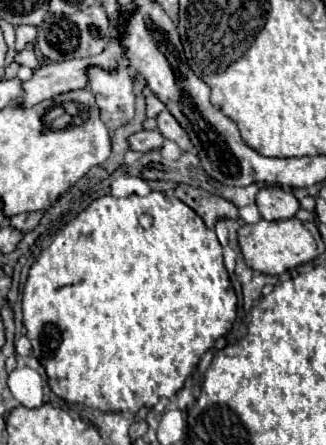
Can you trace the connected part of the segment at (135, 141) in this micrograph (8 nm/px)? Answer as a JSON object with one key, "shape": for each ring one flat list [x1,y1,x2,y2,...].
{"shape":[[140,130,128,138,128,144,132,150,138,152,148,152,152,148,162,148,162,134,158,130]]}

